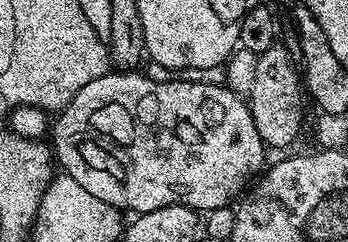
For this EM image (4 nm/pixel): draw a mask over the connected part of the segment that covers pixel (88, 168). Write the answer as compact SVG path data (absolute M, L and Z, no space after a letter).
M111 72L92 80L92 84L84 84L84 88L76 92L74 99L55 118L58 119L50 130L49 141L52 143L52 153L57 165L66 169L63 170L65 177L76 180L76 184L80 184L80 188L85 188L91 196L96 196L96 200L104 200L104 204L112 204L123 212L131 210L131 215L134 216L156 212L156 208L168 208L169 205L190 206L197 212L209 212L221 206L229 206L239 197L238 190L245 191L259 177L263 169L262 161L268 153L266 143L260 140L260 132L256 132L249 105L233 90L216 83L188 83L183 80L156 83L144 72Z

